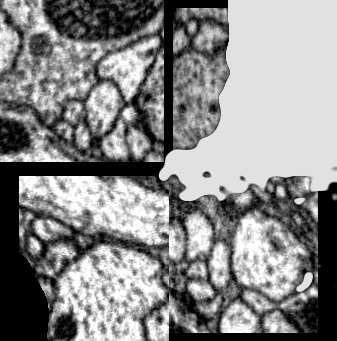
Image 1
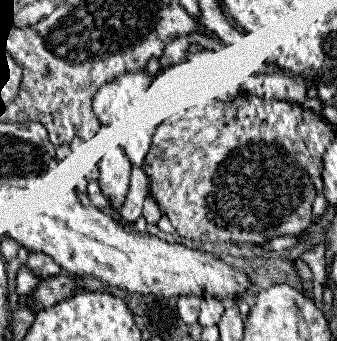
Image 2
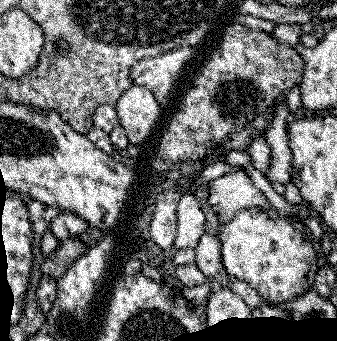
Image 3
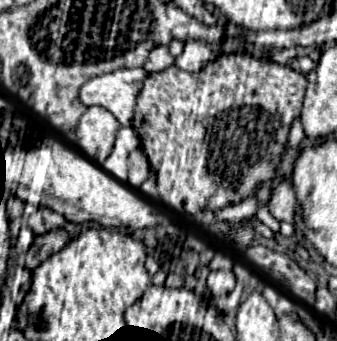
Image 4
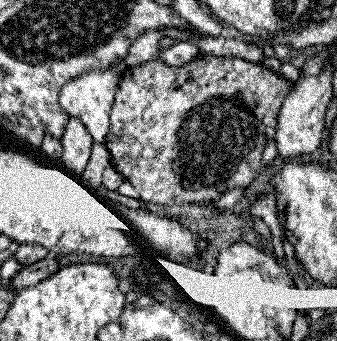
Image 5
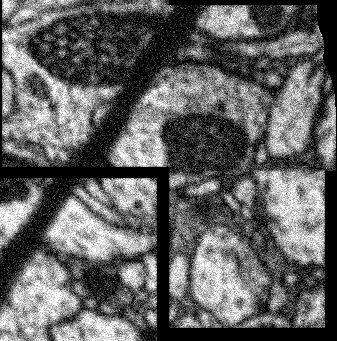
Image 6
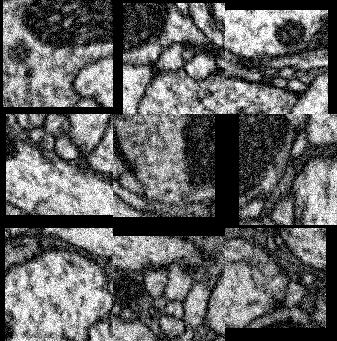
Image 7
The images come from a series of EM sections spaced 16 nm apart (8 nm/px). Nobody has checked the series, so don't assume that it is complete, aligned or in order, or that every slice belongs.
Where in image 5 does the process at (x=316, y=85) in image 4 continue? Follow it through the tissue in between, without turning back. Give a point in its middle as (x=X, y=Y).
(x=301, y=127)

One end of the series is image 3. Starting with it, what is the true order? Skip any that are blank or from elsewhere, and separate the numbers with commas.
3, 1, 4, 6, 7, 5, 2

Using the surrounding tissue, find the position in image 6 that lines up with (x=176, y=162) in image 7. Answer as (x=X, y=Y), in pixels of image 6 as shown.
(x=152, y=162)

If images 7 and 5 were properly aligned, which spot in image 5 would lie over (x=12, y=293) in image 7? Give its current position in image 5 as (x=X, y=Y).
(x=21, y=312)

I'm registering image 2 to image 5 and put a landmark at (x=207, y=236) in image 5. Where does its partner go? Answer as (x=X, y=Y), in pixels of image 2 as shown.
(x=248, y=275)

